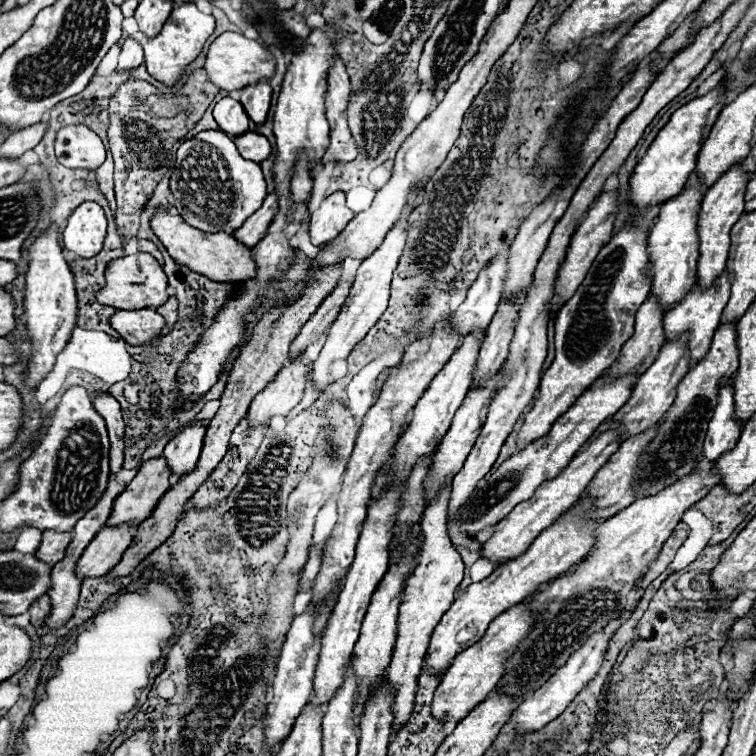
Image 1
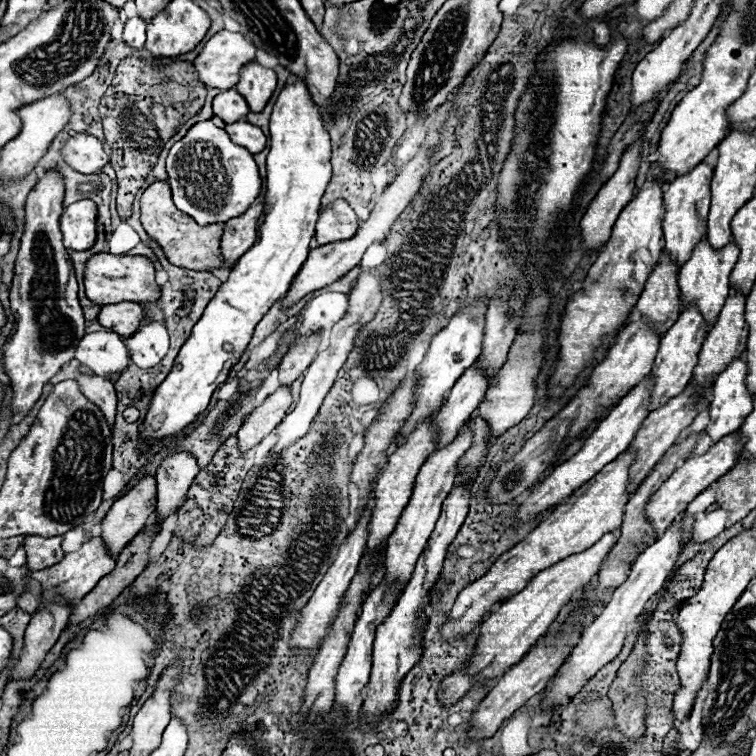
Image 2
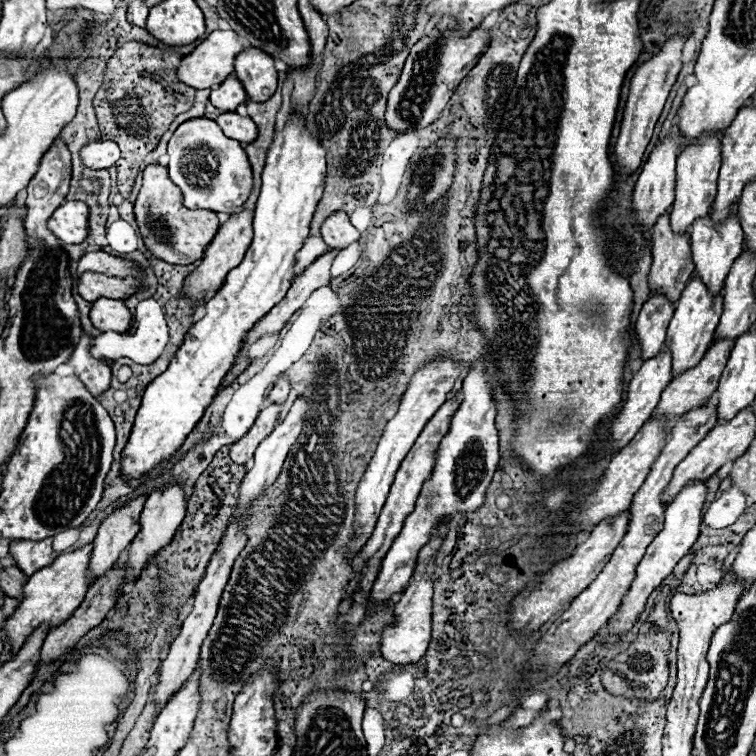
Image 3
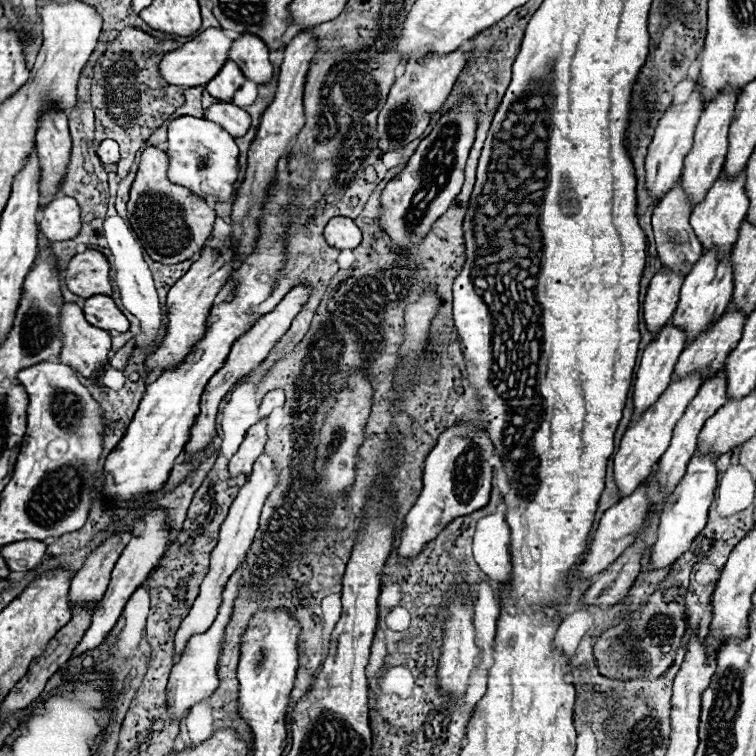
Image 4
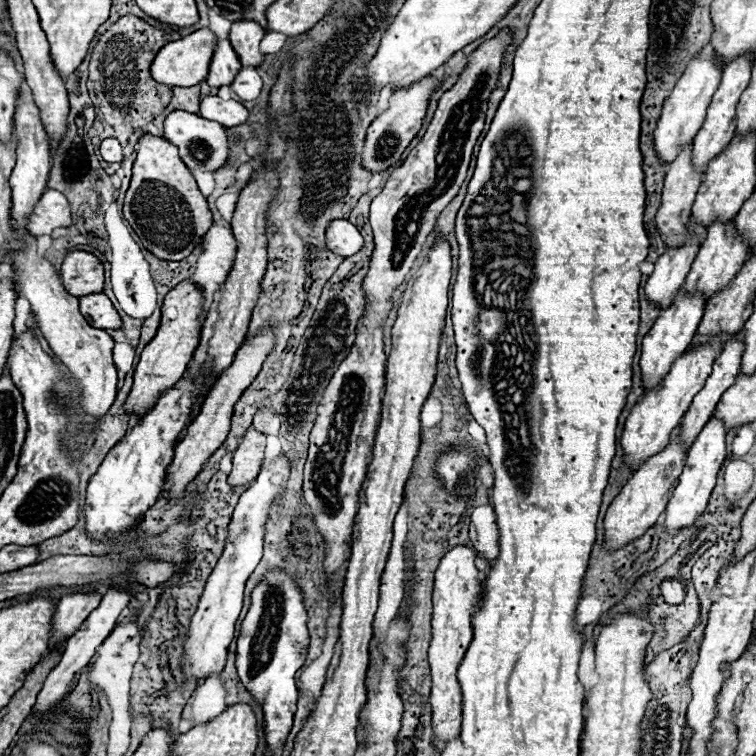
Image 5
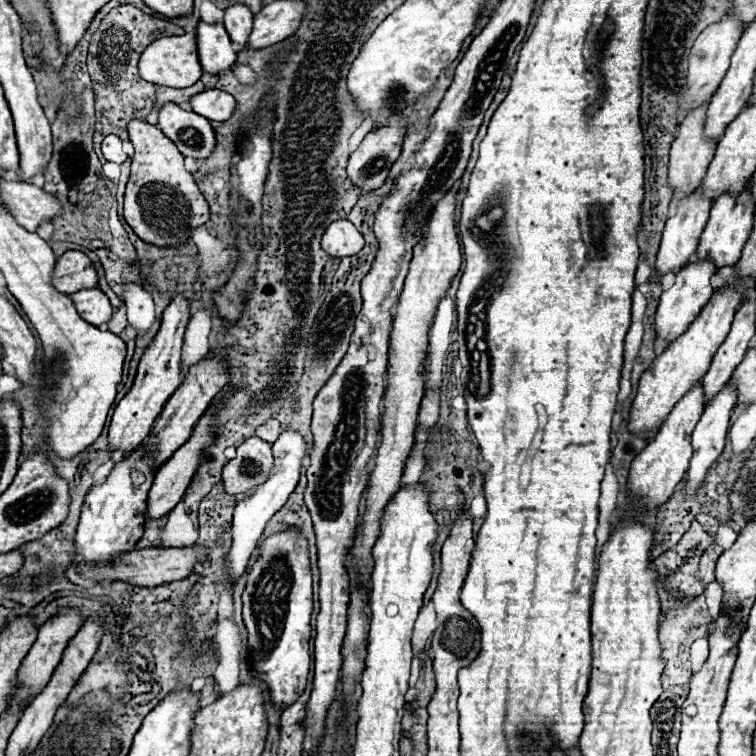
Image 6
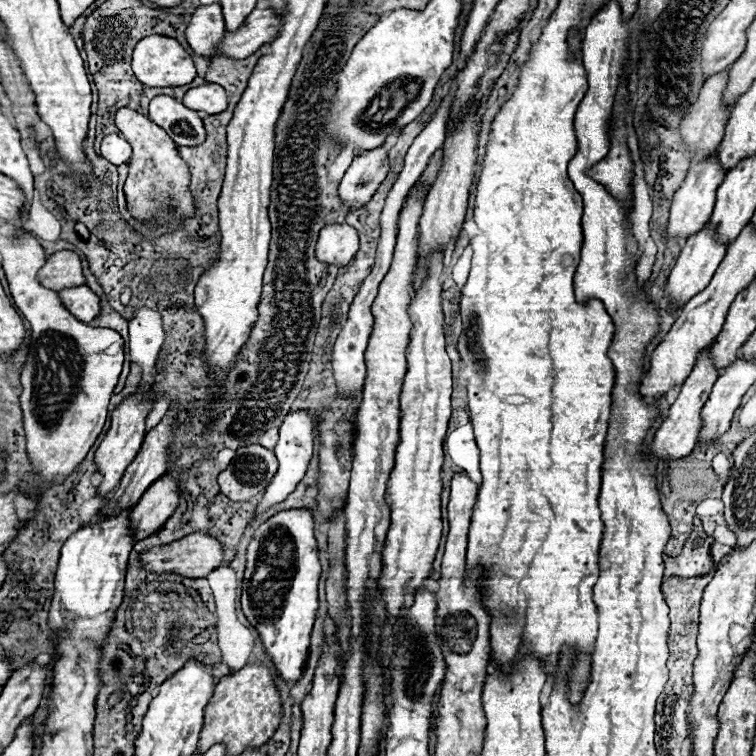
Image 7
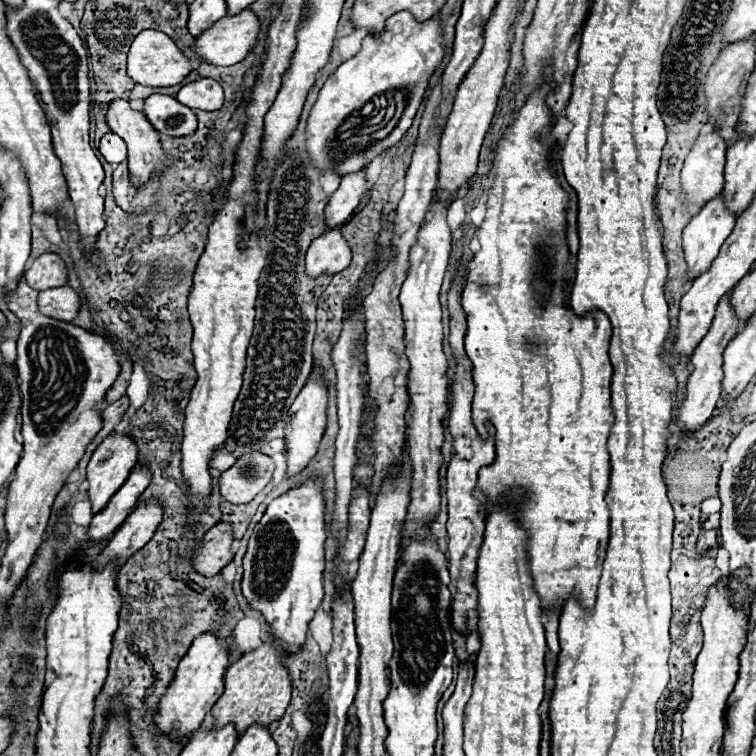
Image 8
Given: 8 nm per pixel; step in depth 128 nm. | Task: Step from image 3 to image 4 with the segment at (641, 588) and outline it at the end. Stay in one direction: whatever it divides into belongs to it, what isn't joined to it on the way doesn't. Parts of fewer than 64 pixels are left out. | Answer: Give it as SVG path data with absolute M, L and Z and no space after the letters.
M696 452L686 468L686 474L670 494L666 506L662 508L660 514L660 528L658 528L658 540L652 546L652 562L654 566L672 566L678 556L682 556L692 540L700 534L700 530L706 526L708 520L708 508L714 500L714 490L716 490L716 460L718 456L714 454L700 454Z

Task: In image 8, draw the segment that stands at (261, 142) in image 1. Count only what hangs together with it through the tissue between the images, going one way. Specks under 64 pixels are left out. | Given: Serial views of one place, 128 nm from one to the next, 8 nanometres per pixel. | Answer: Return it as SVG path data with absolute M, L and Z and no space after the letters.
M200 78L196 82L190 82L186 86L182 86L176 94L176 98L194 108L194 110L206 110L206 112L212 112L212 110L218 110L222 108L222 100L224 100L224 92L222 92L222 86L216 82L216 80L210 80L210 78Z

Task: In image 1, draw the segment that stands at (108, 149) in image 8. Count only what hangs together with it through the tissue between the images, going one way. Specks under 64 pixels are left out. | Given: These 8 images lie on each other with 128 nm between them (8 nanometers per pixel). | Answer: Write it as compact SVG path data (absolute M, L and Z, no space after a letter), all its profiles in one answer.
M66 126L56 134L56 156L66 168L98 168L106 150L102 140L86 126Z

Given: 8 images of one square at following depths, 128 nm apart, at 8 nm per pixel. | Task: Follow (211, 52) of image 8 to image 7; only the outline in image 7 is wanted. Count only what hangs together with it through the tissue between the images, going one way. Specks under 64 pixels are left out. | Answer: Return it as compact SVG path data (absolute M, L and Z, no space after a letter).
M254 8L244 24L236 30L226 30L222 36L222 44L218 44L220 58L244 60L252 56L260 46L268 44L280 28L280 14L274 10L258 10Z

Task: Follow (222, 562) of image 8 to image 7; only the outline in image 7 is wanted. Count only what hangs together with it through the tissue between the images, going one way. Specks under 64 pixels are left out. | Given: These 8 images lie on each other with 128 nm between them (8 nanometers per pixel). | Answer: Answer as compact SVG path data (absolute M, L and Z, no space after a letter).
M196 532L174 544L144 552L142 560L146 560L146 568L154 572L172 572L186 578L206 578L224 562L224 550L218 538Z

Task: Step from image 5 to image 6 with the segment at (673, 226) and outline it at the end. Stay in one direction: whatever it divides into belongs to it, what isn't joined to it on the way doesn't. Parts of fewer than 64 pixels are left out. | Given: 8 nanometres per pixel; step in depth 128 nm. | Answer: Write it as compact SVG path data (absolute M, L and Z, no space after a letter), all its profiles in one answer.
M708 102L700 104L698 108L690 110L690 114L680 122L678 126L678 136L672 142L672 150L670 150L670 186L676 190L682 190L682 196L688 196L690 192L694 192L694 188L698 188L706 176L706 168L710 164L710 160L714 158L716 152L716 144L718 140L710 140L704 136L704 122L706 122L706 110L708 110Z

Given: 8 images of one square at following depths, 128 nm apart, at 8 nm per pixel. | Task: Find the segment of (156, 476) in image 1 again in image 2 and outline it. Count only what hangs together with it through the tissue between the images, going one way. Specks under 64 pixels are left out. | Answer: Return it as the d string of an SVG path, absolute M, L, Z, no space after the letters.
M142 478L132 490L128 490L122 498L118 498L104 520L102 540L110 556L118 556L122 548L146 528L148 518L154 512L156 504L156 478Z

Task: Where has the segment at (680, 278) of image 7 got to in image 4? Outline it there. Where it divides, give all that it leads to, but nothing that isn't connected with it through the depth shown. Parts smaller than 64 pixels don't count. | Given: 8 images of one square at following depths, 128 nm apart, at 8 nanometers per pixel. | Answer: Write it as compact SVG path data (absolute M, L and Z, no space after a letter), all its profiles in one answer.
M666 324L656 336L654 340L644 348L642 352L642 360L640 360L640 368L636 372L636 382L634 382L634 418L636 420L638 416L642 416L642 412L654 404L654 400L658 400L658 396L666 390L666 384L672 380L672 374L674 374L674 366L676 366L676 360L678 356L682 354L682 348L686 346L686 332L672 326L672 324Z

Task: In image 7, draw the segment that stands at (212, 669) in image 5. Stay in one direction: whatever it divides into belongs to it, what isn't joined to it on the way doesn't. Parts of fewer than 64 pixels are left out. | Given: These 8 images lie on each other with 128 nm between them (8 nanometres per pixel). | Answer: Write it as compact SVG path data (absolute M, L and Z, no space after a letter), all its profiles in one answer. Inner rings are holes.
M296 410L296 412L290 412L286 416L286 420L282 422L280 426L280 440L278 440L278 446L274 448L276 456L278 456L278 462L280 462L280 468L274 476L274 480L270 482L270 486L266 488L266 494L262 496L260 504L256 506L256 512L254 514L262 514L266 508L270 508L272 504L276 502L282 502L294 488L296 484L304 478L306 470L308 470L308 464L310 464L310 458L314 454L314 432L316 432L316 426L318 426L318 420L312 412L308 410ZM282 510L258 526L246 552L246 576L240 602L246 618L258 630L266 652L274 660L278 674L290 684L302 678L308 656L310 632L318 612L320 572L314 516L310 510Z

